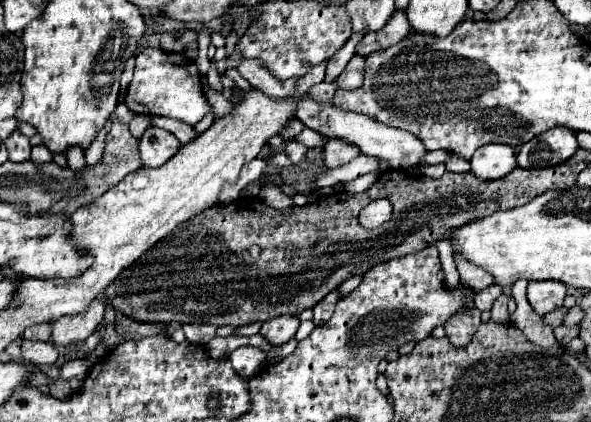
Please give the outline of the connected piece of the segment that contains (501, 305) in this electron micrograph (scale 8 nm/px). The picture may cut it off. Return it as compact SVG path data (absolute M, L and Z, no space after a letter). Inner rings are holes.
M503 293L495 299L493 307L491 307L491 321L495 323L509 323L509 311L507 311L507 301L509 301L511 293Z

